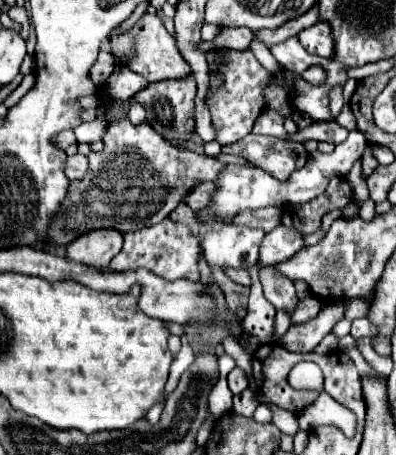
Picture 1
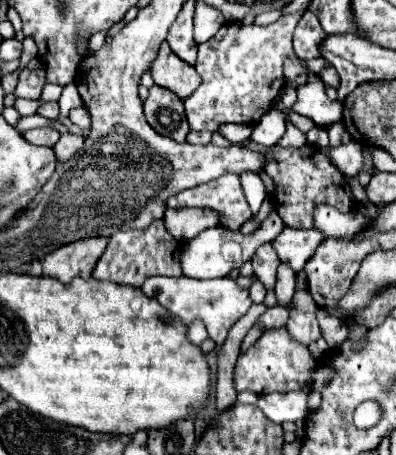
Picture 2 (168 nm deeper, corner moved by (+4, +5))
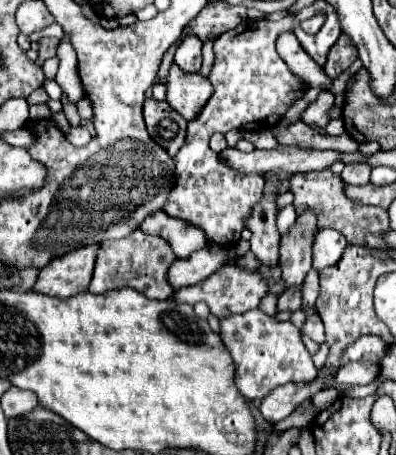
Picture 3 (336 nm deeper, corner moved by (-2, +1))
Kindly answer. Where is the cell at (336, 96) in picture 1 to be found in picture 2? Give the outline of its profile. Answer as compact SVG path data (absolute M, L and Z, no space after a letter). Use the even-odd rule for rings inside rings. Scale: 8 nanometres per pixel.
M328 66L328 68L320 74L320 78L322 78L322 82L324 82L326 86L330 86L330 88L338 88L338 86L340 86L340 76L336 74L336 70L334 70L332 66Z

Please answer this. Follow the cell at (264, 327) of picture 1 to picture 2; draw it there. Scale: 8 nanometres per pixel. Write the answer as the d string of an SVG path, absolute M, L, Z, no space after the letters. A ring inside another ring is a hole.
M272 306L272 308L268 308L268 310L256 320L256 324L260 324L262 330L270 330L270 328L284 326L286 320L288 320L288 310L278 308L278 306Z

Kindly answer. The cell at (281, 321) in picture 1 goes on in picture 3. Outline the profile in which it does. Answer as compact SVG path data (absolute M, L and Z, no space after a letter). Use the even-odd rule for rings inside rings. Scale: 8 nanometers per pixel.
M312 210L302 212L294 226L282 234L280 240L280 268L286 286L302 284L312 268L312 244L318 232L316 214Z

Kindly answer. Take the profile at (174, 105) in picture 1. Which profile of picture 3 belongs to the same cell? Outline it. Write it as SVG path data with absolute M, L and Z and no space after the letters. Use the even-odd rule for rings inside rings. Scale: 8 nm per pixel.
M154 98L144 100L142 114L150 138L158 142L170 156L174 156L184 144L186 120L182 120L182 116L178 116L168 102L156 102Z

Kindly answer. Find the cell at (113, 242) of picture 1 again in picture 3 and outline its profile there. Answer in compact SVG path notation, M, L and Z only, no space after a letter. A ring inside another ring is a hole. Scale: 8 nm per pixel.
M86 246L86 248L78 248L74 252L68 252L60 258L54 258L48 266L44 266L40 270L38 280L32 290L40 292L40 294L56 296L60 300L86 292L86 288L90 284L90 274L94 270L96 252L98 252L96 246Z

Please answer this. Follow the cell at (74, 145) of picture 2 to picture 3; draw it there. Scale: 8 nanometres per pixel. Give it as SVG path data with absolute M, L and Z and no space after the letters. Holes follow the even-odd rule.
M70 126L70 130L66 132L66 138L74 144L74 146L84 146L90 142L90 132L84 126Z

